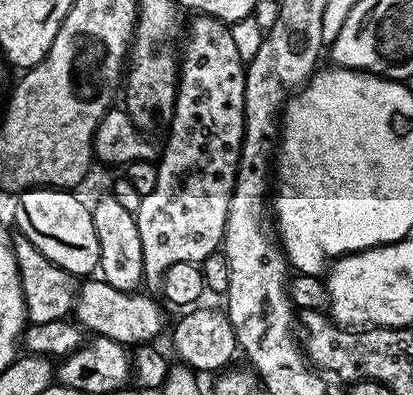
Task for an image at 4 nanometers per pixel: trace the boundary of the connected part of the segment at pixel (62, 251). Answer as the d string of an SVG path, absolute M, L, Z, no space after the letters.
M38 187L35 189L26 189L24 192L20 194L21 197L17 201L17 230L16 232L20 234L20 236L25 237L29 240L30 243L41 252L44 257L47 259L51 259L51 263L55 263L59 268L67 270L69 273L74 275L80 275L80 273L85 273L81 275L93 275L98 272L101 256L99 255L99 235L95 235L95 223L93 222L93 210L90 208L88 204L84 205L83 202L80 201L79 198L73 197L77 195L70 195L64 189L51 189L48 187Z

